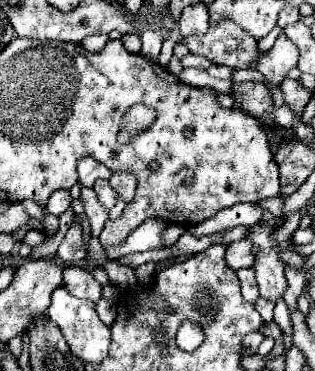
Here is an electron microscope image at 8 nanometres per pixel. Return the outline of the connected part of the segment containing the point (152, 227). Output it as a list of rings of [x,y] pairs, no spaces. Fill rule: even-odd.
[[[147,218],[141,226],[137,226],[129,238],[125,240],[123,246],[111,246],[105,248],[109,258],[121,258],[127,254],[135,254],[135,252],[147,252],[153,248],[163,248],[161,236],[167,228],[167,222],[159,220],[159,218]]]

